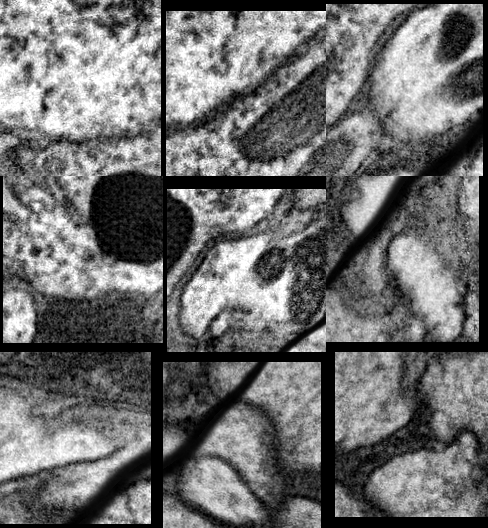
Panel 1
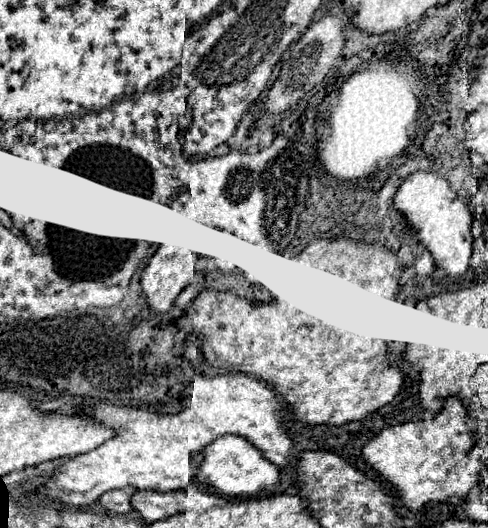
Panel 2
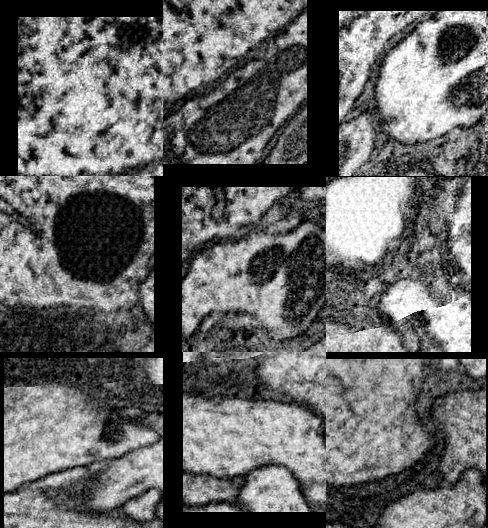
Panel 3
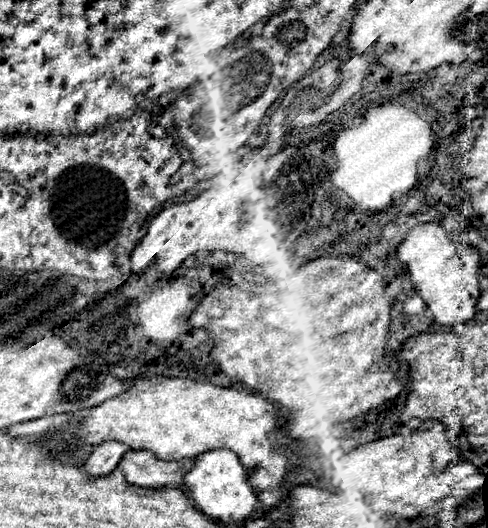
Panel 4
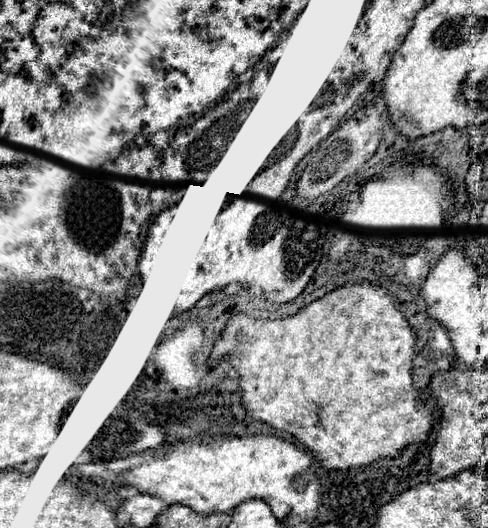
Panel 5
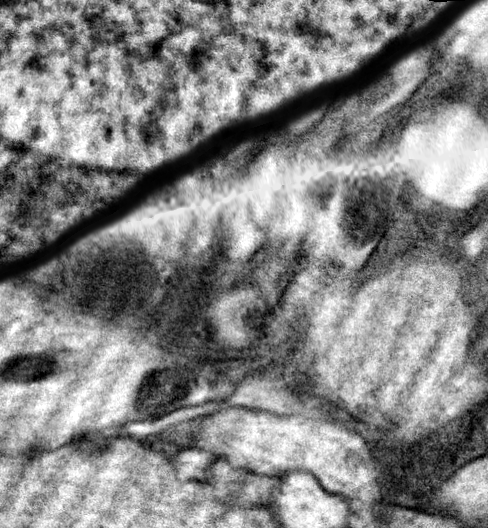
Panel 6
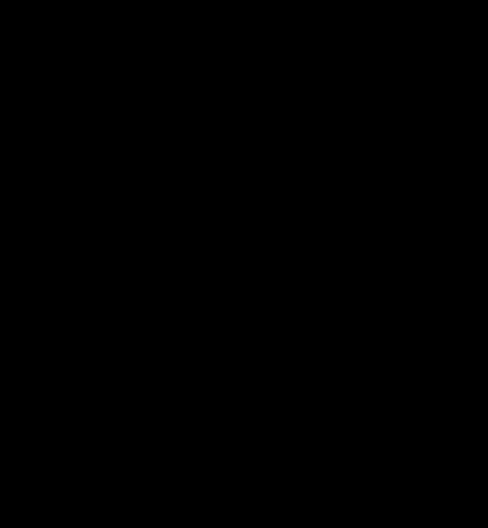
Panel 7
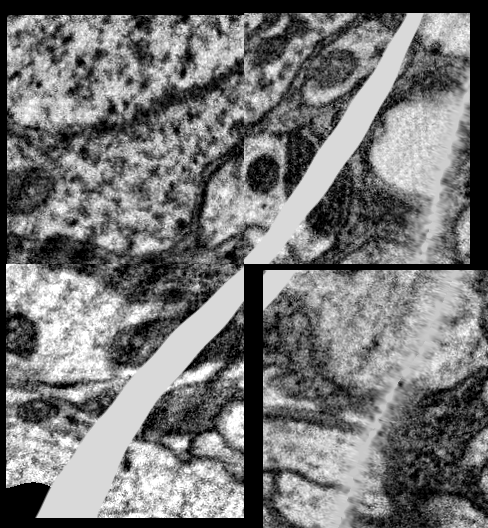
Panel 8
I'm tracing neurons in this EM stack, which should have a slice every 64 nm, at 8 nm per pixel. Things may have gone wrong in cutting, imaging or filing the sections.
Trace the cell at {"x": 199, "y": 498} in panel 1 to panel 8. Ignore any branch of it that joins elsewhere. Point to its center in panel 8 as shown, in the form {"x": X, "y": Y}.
{"x": 321, "y": 512}

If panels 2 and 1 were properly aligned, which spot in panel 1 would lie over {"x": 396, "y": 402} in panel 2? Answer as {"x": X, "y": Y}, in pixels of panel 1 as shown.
{"x": 409, "y": 427}

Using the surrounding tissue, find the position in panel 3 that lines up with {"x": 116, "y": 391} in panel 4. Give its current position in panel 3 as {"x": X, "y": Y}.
{"x": 157, "y": 435}

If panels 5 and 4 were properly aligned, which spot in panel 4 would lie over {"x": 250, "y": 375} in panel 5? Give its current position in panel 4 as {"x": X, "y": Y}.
{"x": 236, "y": 335}

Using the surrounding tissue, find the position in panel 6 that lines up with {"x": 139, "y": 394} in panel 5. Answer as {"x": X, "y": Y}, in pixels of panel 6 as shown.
{"x": 187, "y": 351}

